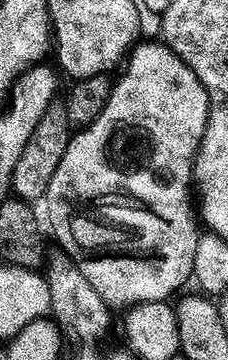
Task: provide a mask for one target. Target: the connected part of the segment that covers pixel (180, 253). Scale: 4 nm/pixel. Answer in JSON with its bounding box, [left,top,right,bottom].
[45,41,209,308]

